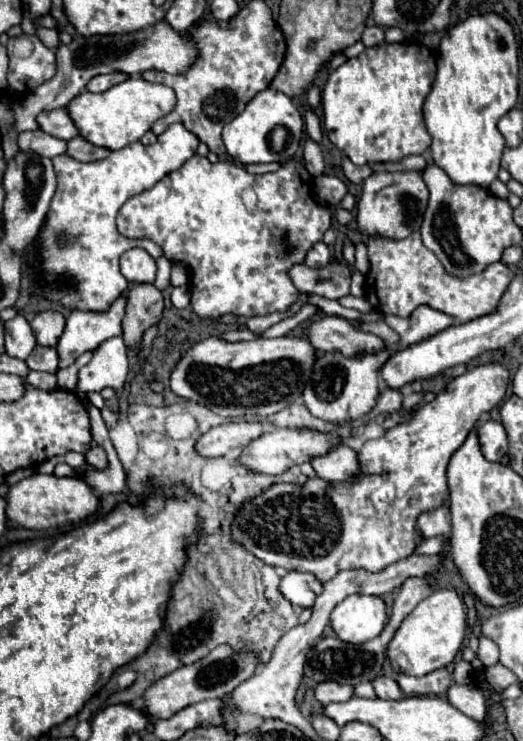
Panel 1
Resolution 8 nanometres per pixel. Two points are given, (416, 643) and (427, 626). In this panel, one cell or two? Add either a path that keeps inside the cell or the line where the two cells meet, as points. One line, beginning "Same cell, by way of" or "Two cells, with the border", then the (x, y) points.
Same cell, by way of (418, 631)

